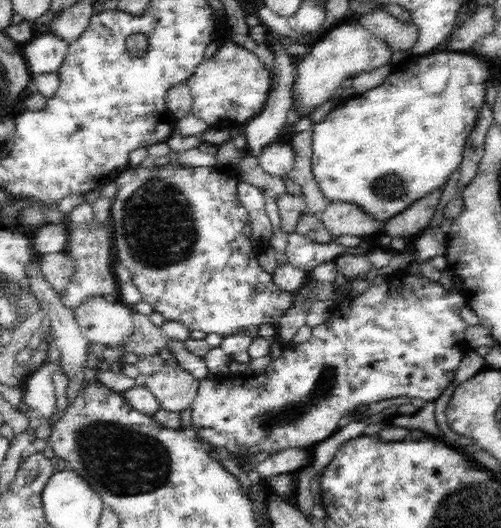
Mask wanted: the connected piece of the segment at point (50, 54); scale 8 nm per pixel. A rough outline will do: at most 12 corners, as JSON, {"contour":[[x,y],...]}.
{"contour":[[51,33],[21,45],[33,75],[58,72],[68,44]]}

